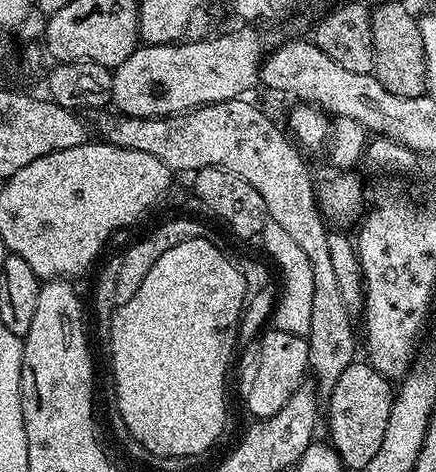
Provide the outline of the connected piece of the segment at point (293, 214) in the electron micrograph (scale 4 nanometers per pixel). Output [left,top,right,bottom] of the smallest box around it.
[96,98,359,396]

